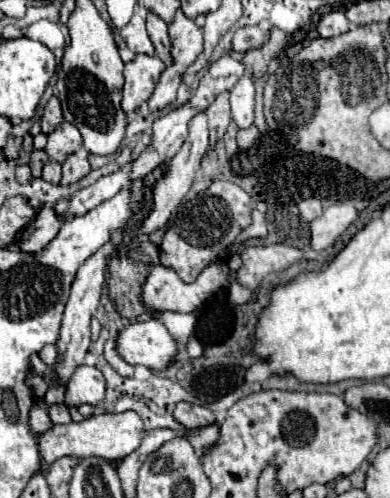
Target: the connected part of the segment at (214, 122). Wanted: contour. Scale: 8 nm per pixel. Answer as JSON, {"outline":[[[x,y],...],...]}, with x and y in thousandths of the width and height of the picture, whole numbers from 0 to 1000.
{"outline":[[[572,185],[551,197],[551,205],[526,221],[536,237],[536,269],[541,285],[572,277],[587,245],[592,245],[592,213],[587,213],[587,185]]]}

